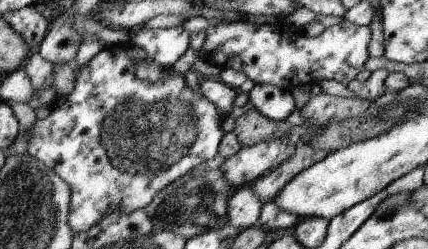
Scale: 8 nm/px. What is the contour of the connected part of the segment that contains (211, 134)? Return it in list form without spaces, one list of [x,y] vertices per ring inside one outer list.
[[[131,40],[125,43],[111,45],[109,47],[101,48],[94,56],[89,58],[84,64],[81,64],[74,70],[73,89],[67,95],[56,95],[50,104],[49,113],[44,119],[38,119],[28,129],[28,140],[26,141],[26,152],[33,157],[36,157],[39,162],[49,169],[53,170],[59,178],[68,186],[70,190],[70,201],[68,205],[68,226],[73,233],[87,231],[96,223],[99,223],[104,218],[105,214],[111,214],[115,209],[121,209],[123,214],[130,214],[135,210],[143,210],[148,203],[153,199],[153,196],[161,191],[169,183],[185,175],[189,170],[192,170],[195,165],[201,165],[207,159],[215,157],[217,153],[217,145],[221,141],[221,137],[228,130],[228,122],[220,123],[220,115],[218,109],[206,98],[202,92],[203,89],[198,84],[199,92],[195,93],[191,87],[185,84],[184,76],[179,72],[172,70],[172,67],[167,69],[170,71],[164,75],[160,80],[150,82],[142,80],[134,76],[134,64],[137,62],[151,61],[145,50],[142,47],[131,43]]]

